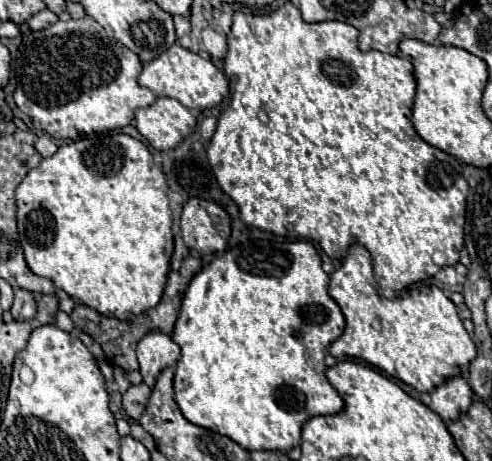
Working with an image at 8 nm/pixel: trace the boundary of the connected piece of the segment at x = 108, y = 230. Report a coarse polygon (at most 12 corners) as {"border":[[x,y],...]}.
{"border":[[127,134],[17,186],[29,270],[107,318],[163,296],[167,182]]}

